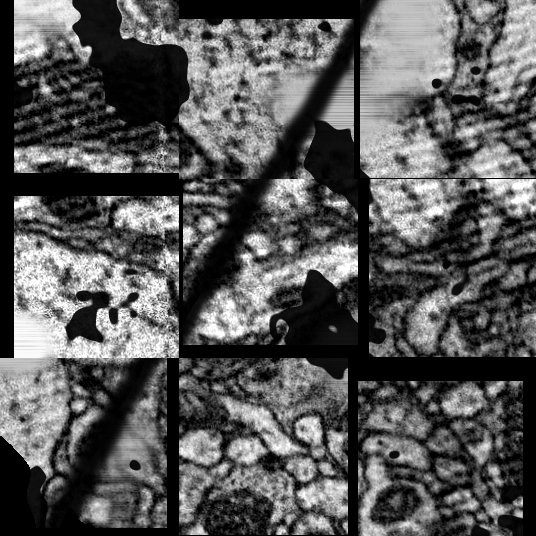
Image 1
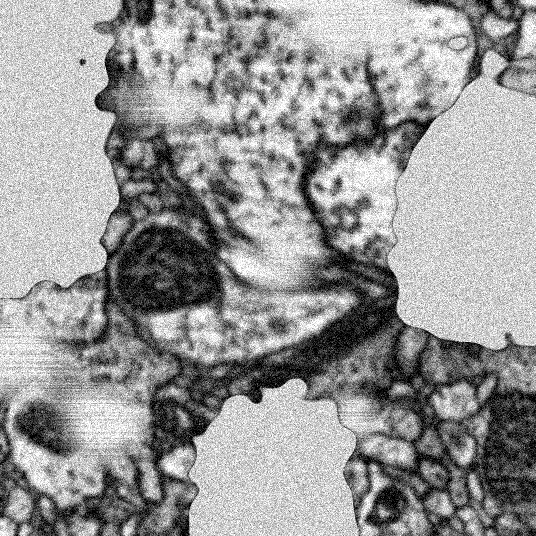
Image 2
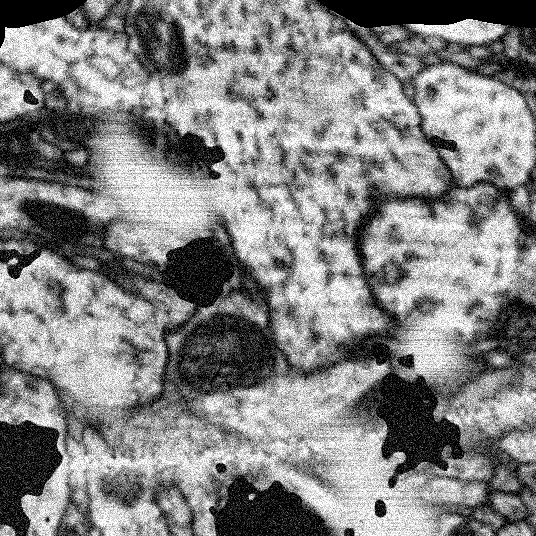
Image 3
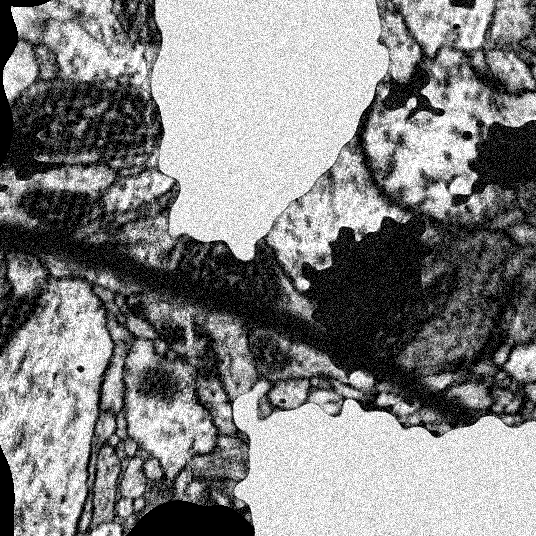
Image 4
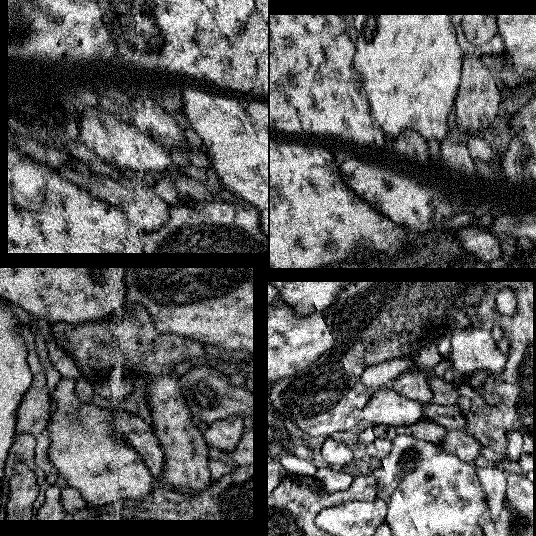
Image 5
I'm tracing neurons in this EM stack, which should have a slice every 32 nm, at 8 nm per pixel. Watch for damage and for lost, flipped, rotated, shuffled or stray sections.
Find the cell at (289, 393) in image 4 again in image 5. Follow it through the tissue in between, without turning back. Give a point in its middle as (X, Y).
(224, 435)

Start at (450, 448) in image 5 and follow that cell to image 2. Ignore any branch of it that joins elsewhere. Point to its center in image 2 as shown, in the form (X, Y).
(435, 501)

